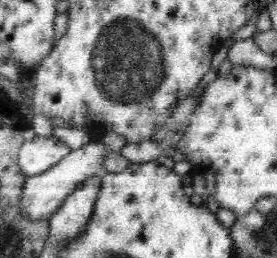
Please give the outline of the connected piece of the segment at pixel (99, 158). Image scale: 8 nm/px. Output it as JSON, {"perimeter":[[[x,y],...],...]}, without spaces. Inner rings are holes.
{"perimeter":[[[89,141],[85,146],[78,149],[70,149],[69,154],[61,159],[57,164],[51,166],[41,174],[26,177],[23,192],[21,194],[21,202],[19,202],[19,211],[21,215],[29,217],[35,221],[41,219],[50,220],[52,214],[60,208],[63,201],[85,180],[93,178],[93,176],[103,177],[105,170],[105,160],[109,160],[109,156],[113,152],[105,147],[103,141]]]}

